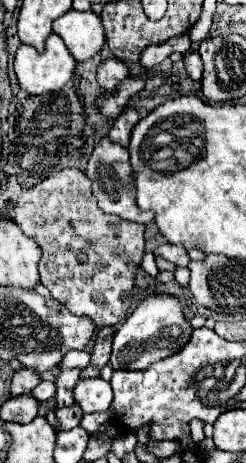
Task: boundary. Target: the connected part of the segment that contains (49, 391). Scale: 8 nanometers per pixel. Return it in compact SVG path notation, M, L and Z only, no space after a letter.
M40 381L34 389L32 389L32 397L38 399L38 401L48 401L52 399L56 393L56 385L54 383L48 383L48 381Z

